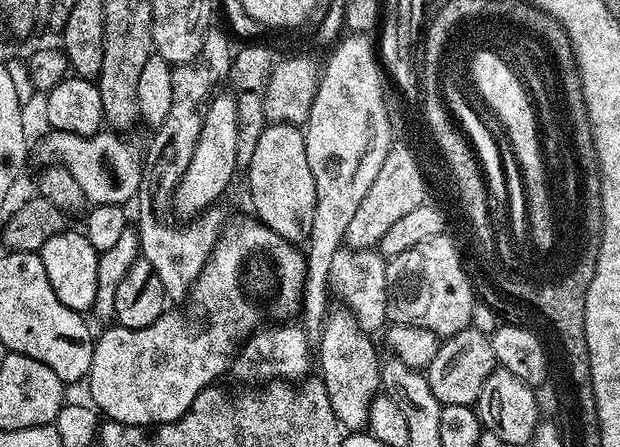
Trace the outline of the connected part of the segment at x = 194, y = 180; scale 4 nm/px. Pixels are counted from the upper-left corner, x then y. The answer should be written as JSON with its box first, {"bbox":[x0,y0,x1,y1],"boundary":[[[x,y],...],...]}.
{"bbox":[174,92,242,219],"boundary":[[[231,92],[220,93],[209,100],[203,115],[202,135],[198,137],[198,147],[188,161],[186,171],[180,176],[174,190],[174,209],[185,213],[191,219],[206,209],[213,208],[224,193],[224,188],[232,181],[236,173],[236,156],[242,153],[238,143],[238,107]]]}

